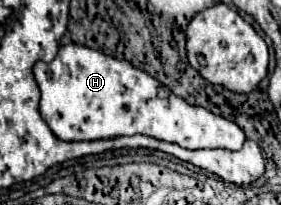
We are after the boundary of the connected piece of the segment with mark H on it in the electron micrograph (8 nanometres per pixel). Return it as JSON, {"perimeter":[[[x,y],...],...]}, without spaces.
{"perimeter":[[[63,45],[59,47],[57,57],[53,63],[43,63],[37,61],[33,67],[35,81],[41,89],[41,117],[49,125],[49,129],[63,141],[95,141],[95,139],[105,139],[105,137],[119,137],[119,135],[135,135],[143,133],[161,141],[173,141],[185,149],[231,149],[237,151],[245,143],[245,133],[241,127],[237,127],[233,121],[215,115],[199,105],[189,105],[183,97],[171,95],[171,99],[159,99],[157,97],[157,87],[159,81],[151,77],[149,73],[141,71],[139,67],[131,65],[125,59],[115,59],[109,57],[101,51],[89,49],[85,45]]]}

